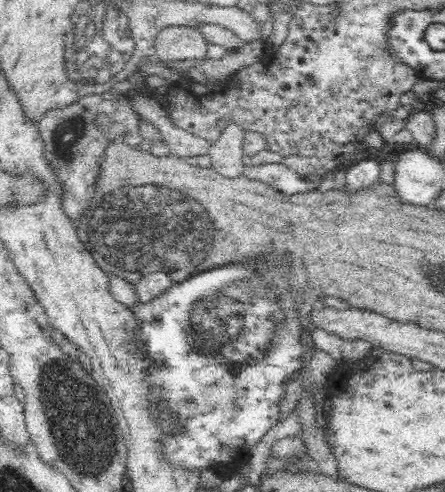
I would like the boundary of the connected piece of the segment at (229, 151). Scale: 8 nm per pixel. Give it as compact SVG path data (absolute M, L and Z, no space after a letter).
M228 124L227 128L220 131L219 139L209 147L208 154L210 159L210 167L218 171L224 178L236 178L243 175L244 161L242 157L245 155L243 150L244 129L236 124Z

